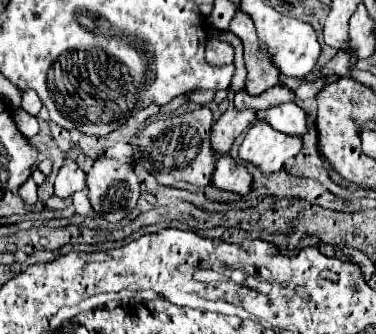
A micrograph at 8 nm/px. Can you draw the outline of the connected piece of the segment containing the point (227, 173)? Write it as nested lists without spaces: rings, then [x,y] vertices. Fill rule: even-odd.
[[[231,156],[217,160],[217,172],[213,172],[211,186],[245,196],[251,190],[251,174],[243,164],[231,160]]]

